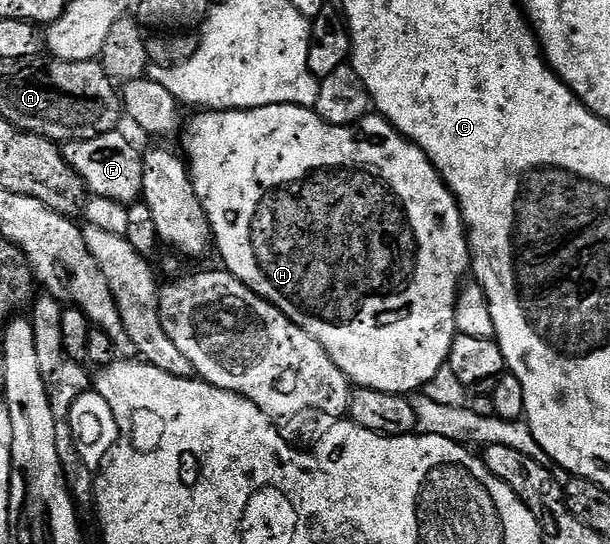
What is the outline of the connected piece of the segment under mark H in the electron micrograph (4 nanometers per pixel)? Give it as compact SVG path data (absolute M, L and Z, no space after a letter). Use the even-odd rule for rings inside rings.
M269 105L255 109L210 111L186 129L186 153L196 195L210 220L216 253L222 256L225 272L246 284L253 293L271 301L292 323L296 323L336 363L336 367L357 388L414 395L450 360L450 348L458 333L457 299L462 276L468 273L470 242L462 221L458 200L447 187L428 155L419 145L398 132L385 117L367 115L355 125L329 125L313 108L305 105Z

